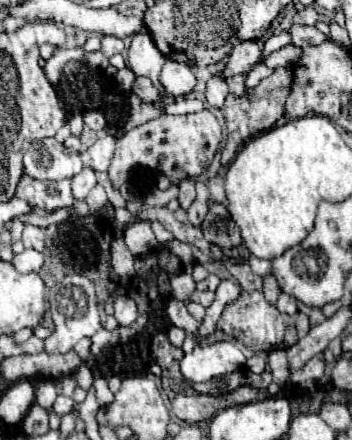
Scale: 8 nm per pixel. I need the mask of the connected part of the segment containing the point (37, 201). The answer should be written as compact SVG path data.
M24 176L18 184L16 196L26 200L32 208L40 210L58 210L58 208L68 208L76 202L70 190L70 180L62 182L42 182L34 180L30 176Z

